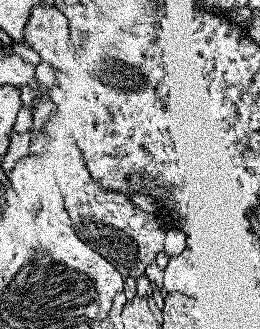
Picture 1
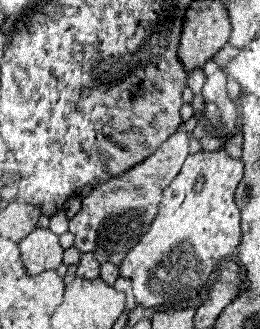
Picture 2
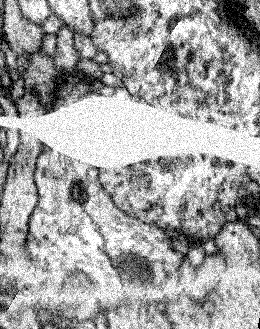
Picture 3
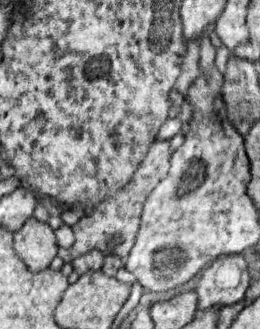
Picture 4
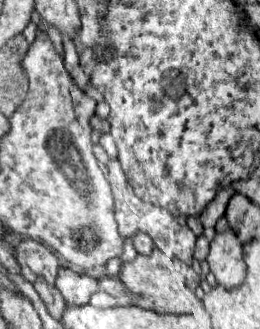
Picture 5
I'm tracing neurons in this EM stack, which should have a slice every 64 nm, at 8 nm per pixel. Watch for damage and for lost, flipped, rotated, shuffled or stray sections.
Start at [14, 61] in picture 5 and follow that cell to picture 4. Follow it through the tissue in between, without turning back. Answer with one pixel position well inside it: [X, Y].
[243, 98]

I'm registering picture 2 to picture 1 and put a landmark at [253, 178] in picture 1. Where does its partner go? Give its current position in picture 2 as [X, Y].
[30, 186]

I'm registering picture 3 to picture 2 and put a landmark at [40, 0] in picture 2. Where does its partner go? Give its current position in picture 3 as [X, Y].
[228, 4]

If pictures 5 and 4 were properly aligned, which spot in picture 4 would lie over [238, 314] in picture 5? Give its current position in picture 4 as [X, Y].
[25, 290]

